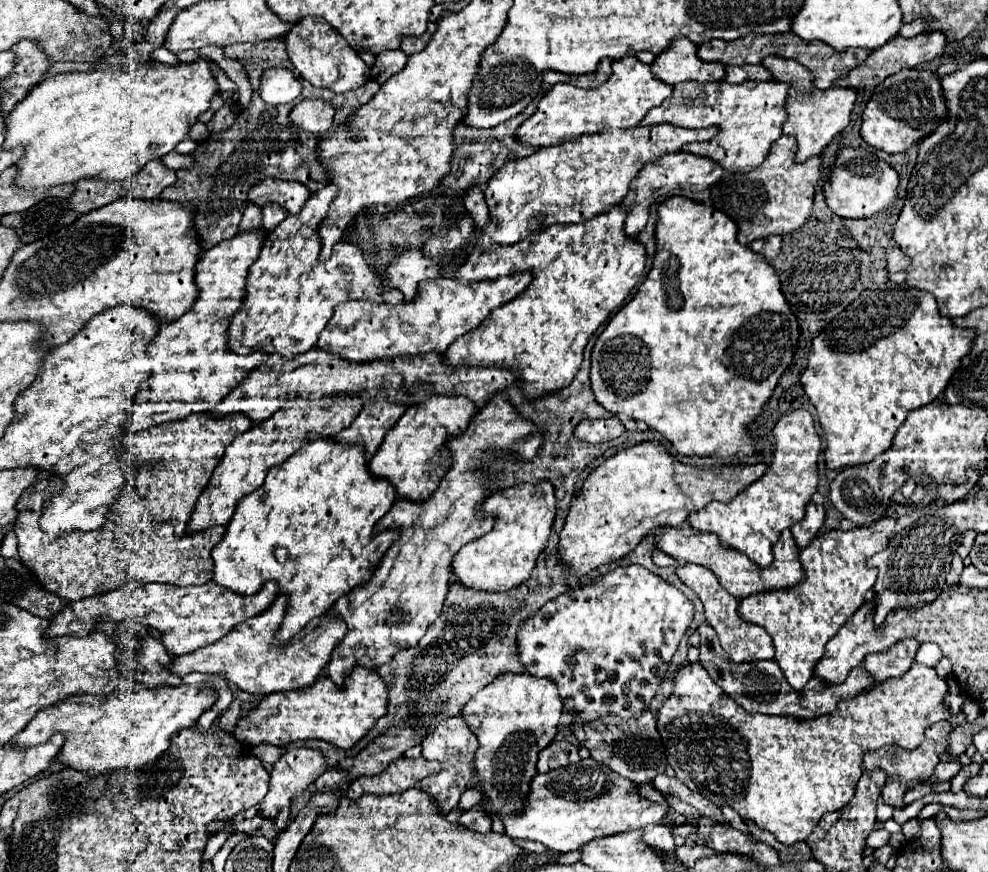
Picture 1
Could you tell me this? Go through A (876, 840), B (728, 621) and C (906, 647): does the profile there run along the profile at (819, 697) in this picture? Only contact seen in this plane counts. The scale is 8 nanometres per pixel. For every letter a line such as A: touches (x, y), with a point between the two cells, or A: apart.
A: apart
B: touches (726, 652)
C: touches (870, 673)

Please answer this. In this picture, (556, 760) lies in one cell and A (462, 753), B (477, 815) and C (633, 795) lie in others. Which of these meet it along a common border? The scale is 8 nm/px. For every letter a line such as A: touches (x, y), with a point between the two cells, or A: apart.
A: apart
B: apart
C: touches (559, 767)

